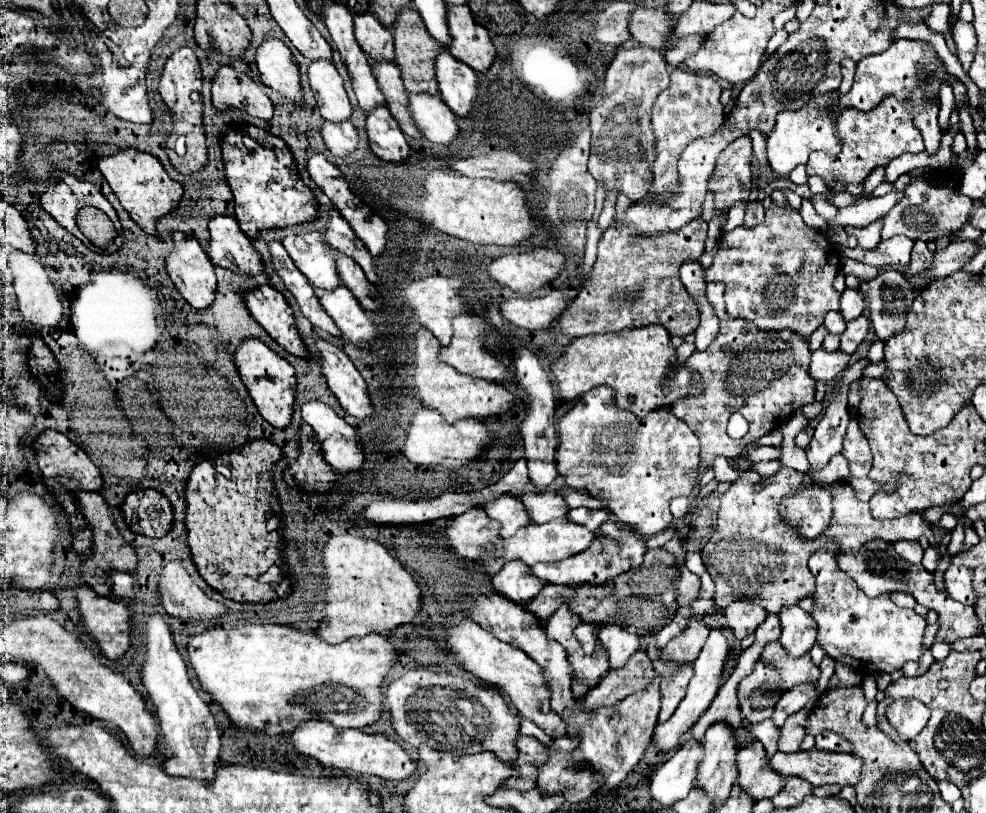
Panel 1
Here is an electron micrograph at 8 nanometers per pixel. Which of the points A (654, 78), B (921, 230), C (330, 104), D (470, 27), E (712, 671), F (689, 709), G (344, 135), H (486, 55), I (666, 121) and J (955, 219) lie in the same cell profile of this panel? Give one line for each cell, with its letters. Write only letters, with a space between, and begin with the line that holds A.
A
B J
C
D H
E F
G
I

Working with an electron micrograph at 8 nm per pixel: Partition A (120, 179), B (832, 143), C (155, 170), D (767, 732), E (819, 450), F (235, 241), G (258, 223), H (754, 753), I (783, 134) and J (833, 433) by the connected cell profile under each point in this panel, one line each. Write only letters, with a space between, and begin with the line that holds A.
A C
B I
D
E J
F
G
H

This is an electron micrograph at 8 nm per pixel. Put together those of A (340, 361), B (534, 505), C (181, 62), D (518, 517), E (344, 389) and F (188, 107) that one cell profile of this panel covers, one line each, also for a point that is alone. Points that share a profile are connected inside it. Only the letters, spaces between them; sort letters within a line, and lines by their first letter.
A E
B
C F
D

